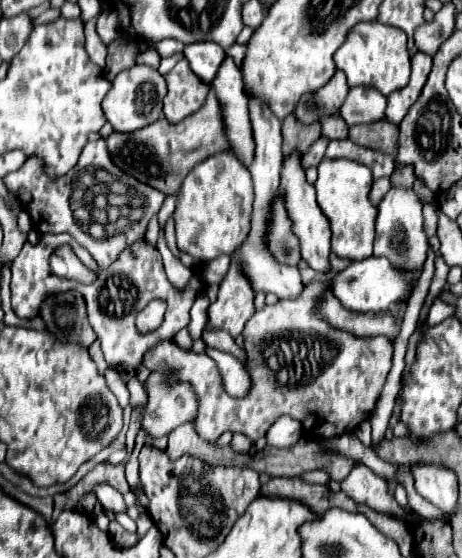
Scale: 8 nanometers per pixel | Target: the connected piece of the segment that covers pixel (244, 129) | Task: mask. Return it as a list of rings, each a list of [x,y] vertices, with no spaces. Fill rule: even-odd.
[[[226,57],[220,65],[212,87],[222,103],[226,135],[232,145],[232,151],[244,165],[250,165],[254,155],[254,139],[248,117],[248,99],[244,93],[242,71],[234,65],[230,57]]]

